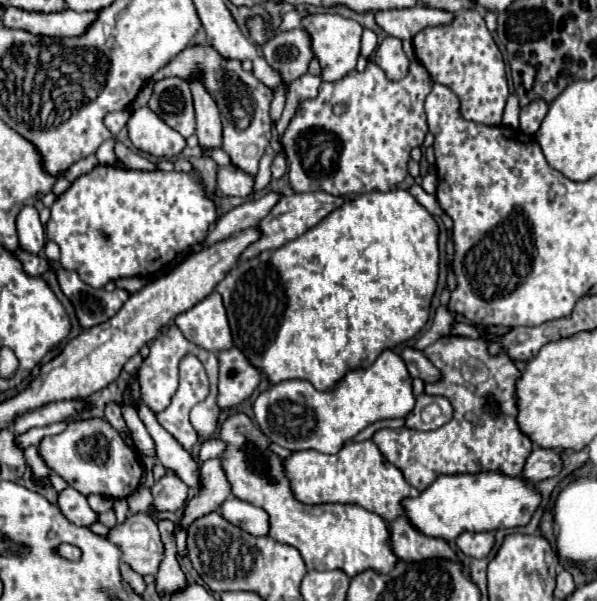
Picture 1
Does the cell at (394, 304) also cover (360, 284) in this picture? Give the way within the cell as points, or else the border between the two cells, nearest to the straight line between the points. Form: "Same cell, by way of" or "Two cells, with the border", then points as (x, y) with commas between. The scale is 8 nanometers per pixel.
Same cell, by way of (370, 307)

